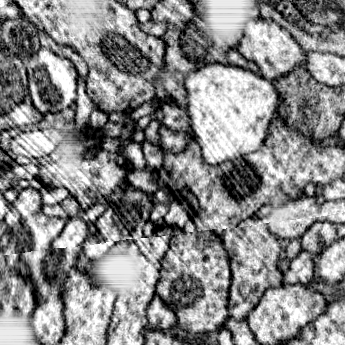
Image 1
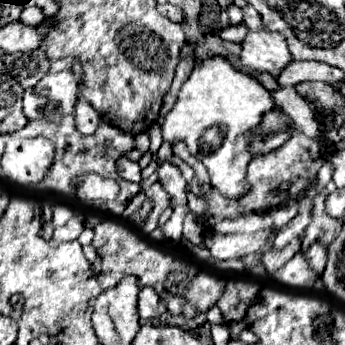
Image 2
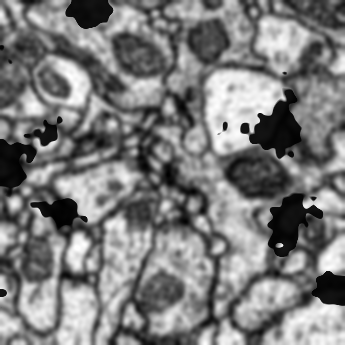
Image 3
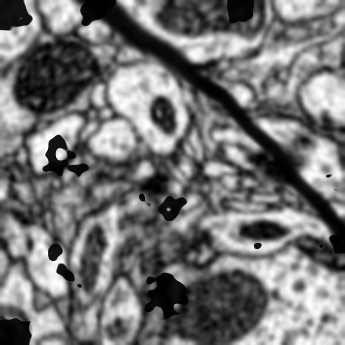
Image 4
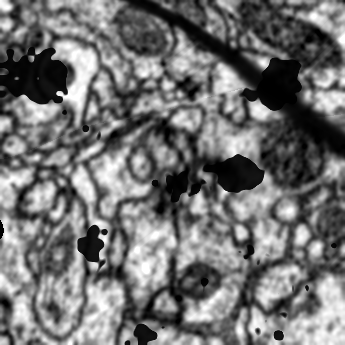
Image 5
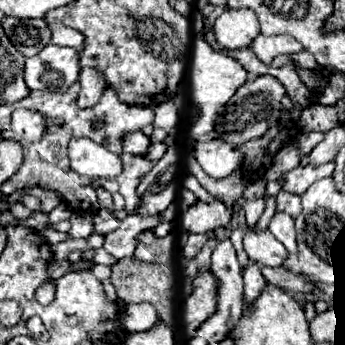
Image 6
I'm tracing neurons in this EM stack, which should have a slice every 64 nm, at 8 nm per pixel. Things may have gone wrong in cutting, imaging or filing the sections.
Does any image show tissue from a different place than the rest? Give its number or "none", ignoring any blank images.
4

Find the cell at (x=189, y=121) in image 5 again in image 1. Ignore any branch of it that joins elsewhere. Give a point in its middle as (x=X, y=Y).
(x=153, y=156)

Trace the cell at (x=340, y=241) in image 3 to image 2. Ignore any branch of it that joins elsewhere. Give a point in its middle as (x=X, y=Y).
(x=296, y=276)

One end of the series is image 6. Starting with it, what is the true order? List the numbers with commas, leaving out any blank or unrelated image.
6, 2, 1, 3, 5

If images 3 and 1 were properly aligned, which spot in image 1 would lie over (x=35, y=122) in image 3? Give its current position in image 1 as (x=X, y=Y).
(x=30, y=133)

